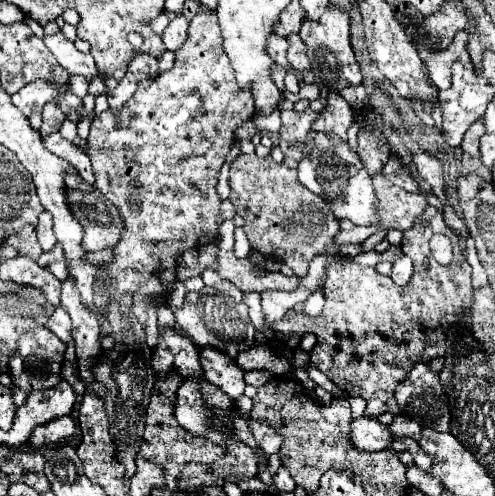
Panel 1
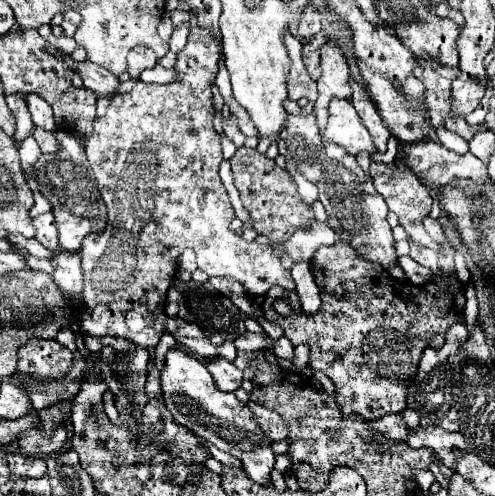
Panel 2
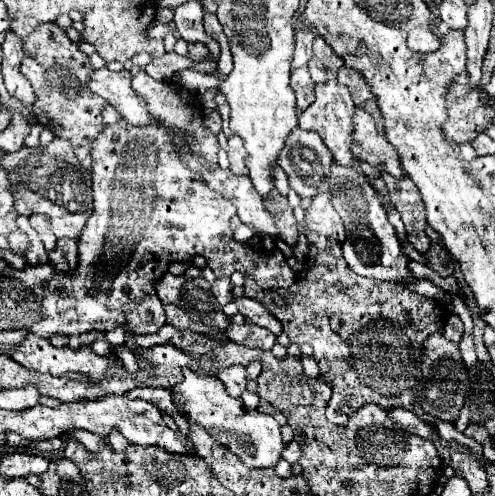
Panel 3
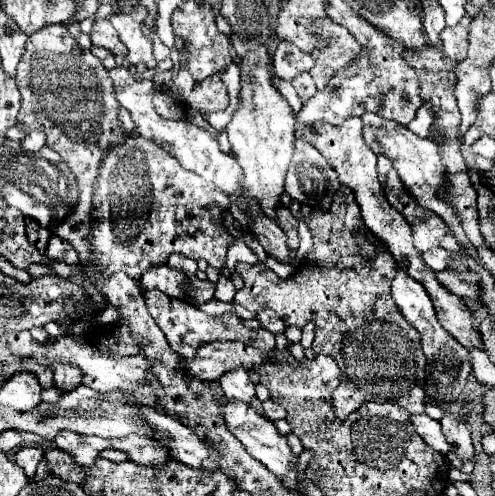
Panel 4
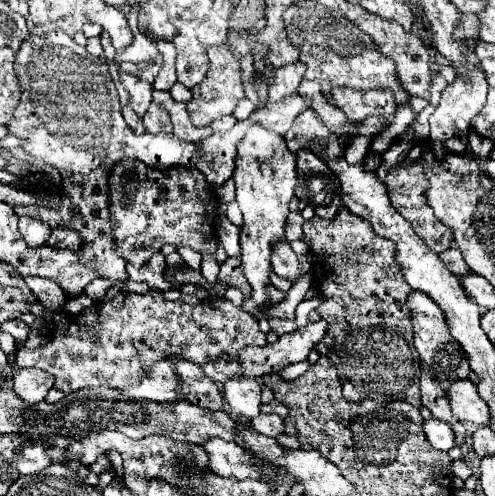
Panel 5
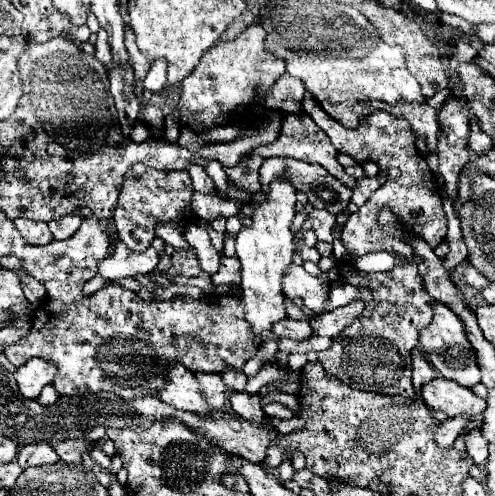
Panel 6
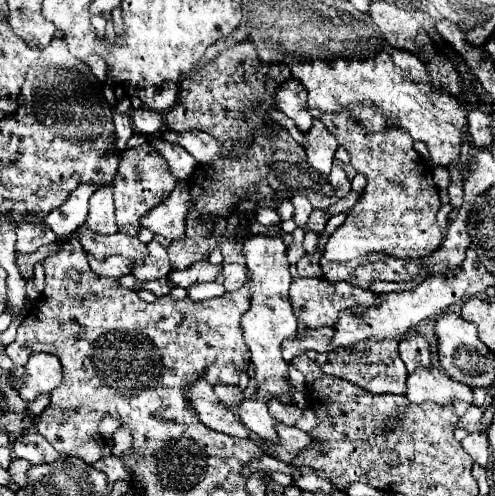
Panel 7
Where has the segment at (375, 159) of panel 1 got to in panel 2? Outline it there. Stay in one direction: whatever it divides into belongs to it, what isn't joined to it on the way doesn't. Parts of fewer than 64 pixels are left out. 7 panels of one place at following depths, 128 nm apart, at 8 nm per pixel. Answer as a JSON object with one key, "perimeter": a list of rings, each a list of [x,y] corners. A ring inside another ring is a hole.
{"perimeter":[[[352,80],[352,90],[354,90],[354,94],[352,94],[352,104],[354,104],[356,112],[360,114],[360,118],[362,118],[364,126],[366,126],[366,130],[368,130],[370,136],[372,136],[372,140],[376,140],[376,142],[374,142],[376,152],[384,154],[384,152],[386,152],[386,142],[388,142],[388,138],[390,138],[390,132],[386,130],[386,126],[384,126],[384,122],[382,122],[382,118],[380,118],[376,106],[372,104],[370,96],[368,96],[354,80]]]}

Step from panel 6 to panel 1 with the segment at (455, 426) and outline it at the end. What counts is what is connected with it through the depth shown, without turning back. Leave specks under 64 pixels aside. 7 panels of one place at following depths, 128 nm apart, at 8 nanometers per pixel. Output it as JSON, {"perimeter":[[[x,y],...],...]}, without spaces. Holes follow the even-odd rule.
{"perimeter":[[[360,418],[352,420],[348,440],[360,452],[378,452],[390,448],[392,434],[386,424],[380,424],[376,418]]]}

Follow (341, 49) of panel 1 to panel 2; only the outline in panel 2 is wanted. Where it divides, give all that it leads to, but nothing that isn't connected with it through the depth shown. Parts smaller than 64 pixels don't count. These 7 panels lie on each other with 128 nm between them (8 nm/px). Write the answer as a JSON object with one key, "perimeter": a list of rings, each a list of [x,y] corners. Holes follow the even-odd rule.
{"perimeter":[[[328,40],[320,48],[320,68],[322,76],[318,80],[318,100],[314,104],[314,112],[318,118],[318,128],[324,130],[324,124],[328,120],[328,104],[336,98],[348,98],[352,96],[350,88],[350,68],[346,64],[346,58],[342,54],[342,48]]]}

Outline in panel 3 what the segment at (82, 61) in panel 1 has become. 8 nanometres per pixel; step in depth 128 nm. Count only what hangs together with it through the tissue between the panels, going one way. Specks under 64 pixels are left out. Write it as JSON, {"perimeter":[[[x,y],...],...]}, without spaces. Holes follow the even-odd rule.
{"perimeter":[[[108,68],[94,70],[88,76],[88,88],[102,96],[108,104],[112,104],[126,120],[132,124],[146,124],[148,110],[144,108],[144,100],[136,96],[130,88],[130,74],[128,70],[110,72]]]}

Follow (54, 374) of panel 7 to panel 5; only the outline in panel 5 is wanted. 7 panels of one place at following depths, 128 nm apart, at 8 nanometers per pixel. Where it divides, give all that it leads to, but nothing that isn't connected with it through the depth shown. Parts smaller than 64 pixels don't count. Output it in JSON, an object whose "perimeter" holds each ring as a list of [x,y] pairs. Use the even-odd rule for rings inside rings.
{"perimeter":[[[16,368],[14,376],[12,376],[12,390],[14,394],[28,402],[28,404],[38,404],[44,400],[44,396],[48,394],[48,390],[52,388],[52,378],[48,376],[48,372],[40,370],[40,368]]]}

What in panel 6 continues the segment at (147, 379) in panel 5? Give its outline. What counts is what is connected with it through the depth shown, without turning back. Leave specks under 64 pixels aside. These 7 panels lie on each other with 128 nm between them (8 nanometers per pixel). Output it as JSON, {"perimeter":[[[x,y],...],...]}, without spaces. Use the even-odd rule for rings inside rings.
{"perimeter":[[[174,364],[166,368],[166,384],[156,396],[174,408],[204,414],[208,404],[204,404],[204,396],[200,396],[198,388],[200,386],[196,384],[196,376],[192,376],[188,368]]]}

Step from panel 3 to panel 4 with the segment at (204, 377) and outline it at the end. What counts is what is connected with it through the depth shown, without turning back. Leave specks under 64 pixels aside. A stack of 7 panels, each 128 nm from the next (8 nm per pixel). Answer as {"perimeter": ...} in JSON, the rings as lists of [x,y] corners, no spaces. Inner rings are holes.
{"perimeter":[[[240,400],[234,402],[226,402],[224,404],[224,424],[226,428],[246,446],[248,454],[254,456],[256,460],[260,460],[270,472],[274,472],[278,478],[284,478],[286,472],[290,470],[290,464],[296,462],[296,456],[292,454],[290,446],[286,444],[286,438],[276,430],[274,422],[268,420],[266,416],[260,416],[250,404],[244,404]]]}

